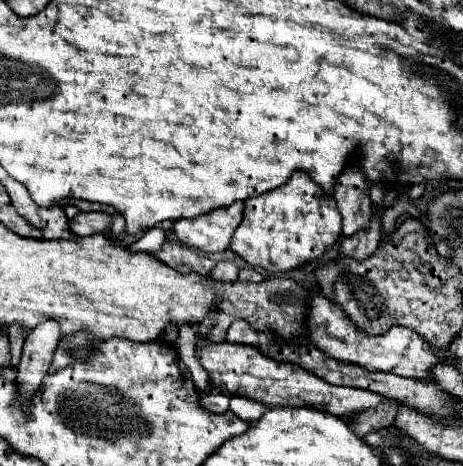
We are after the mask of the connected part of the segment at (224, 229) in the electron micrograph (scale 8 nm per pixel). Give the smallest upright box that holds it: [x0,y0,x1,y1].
[173,203,243,253]

